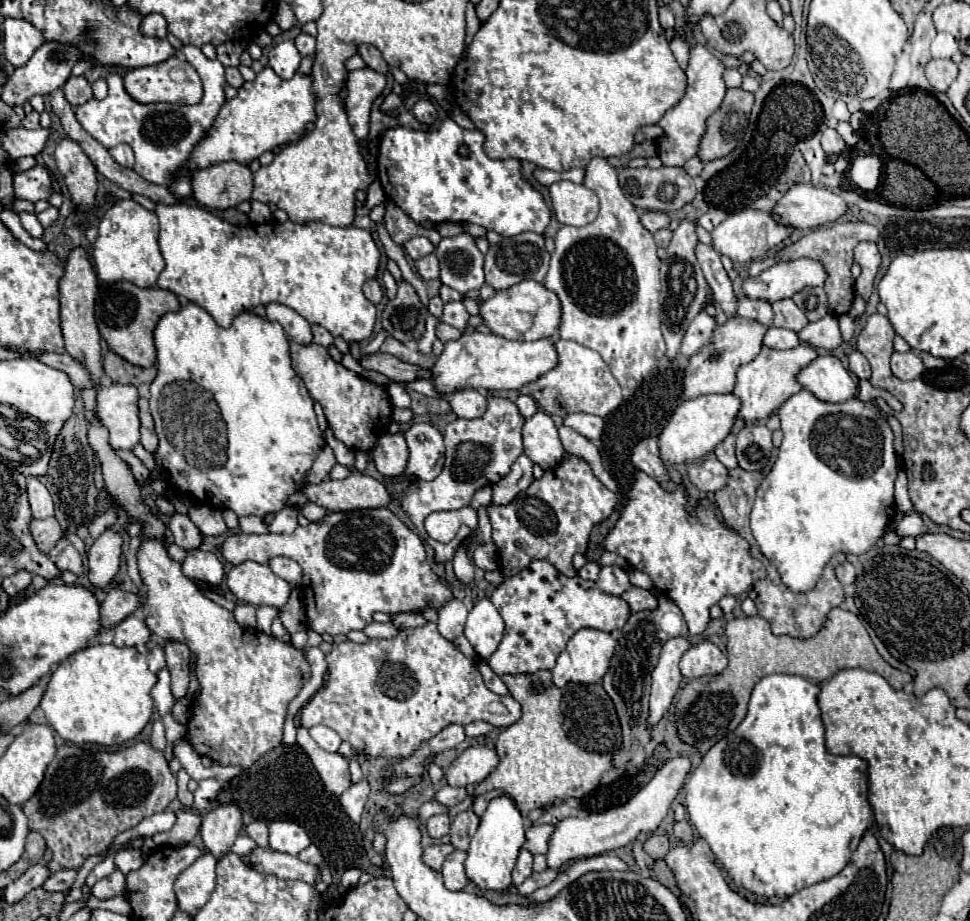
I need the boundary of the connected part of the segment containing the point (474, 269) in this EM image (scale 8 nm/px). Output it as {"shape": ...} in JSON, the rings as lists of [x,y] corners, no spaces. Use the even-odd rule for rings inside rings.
{"shape":[[[460,233],[454,237],[444,237],[434,255],[440,261],[439,279],[444,285],[460,293],[478,291],[484,285],[484,255],[476,247],[476,239],[472,235]]]}

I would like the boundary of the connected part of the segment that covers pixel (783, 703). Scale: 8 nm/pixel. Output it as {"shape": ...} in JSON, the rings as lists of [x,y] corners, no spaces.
{"shape":[[[766,675],[764,679],[760,679],[752,691],[746,719],[730,735],[726,735],[722,741],[710,747],[710,751],[704,755],[702,763],[692,771],[684,787],[686,789],[686,811],[690,817],[690,823],[694,825],[698,835],[710,845],[716,861],[726,869],[726,873],[736,885],[766,899],[790,897],[804,887],[826,881],[834,877],[836,873],[840,873],[850,861],[852,853],[856,851],[862,835],[874,825],[874,811],[868,803],[868,775],[866,775],[868,763],[856,755],[842,757],[842,755],[832,755],[826,751],[824,723],[822,723],[820,707],[818,707],[818,693],[820,693],[820,685],[800,675]]]}

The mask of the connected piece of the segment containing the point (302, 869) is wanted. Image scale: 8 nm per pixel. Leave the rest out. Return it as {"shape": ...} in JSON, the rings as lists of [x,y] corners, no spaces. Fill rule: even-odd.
{"shape":[[[256,847],[252,851],[252,855],[242,857],[242,859],[250,867],[254,867],[256,871],[272,873],[280,879],[300,879],[300,881],[306,881],[306,883],[314,885],[316,877],[320,875],[320,867],[316,867],[312,863],[304,863],[294,855],[278,853],[278,851],[272,851],[272,849]]]}

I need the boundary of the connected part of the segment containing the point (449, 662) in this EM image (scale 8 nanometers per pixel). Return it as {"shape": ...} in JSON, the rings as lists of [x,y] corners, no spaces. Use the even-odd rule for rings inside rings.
{"shape":[[[426,623],[424,627],[416,629],[402,629],[394,639],[372,639],[364,645],[344,641],[334,643],[332,653],[326,655],[328,661],[328,681],[326,685],[302,707],[300,723],[302,727],[310,729],[314,725],[326,725],[334,729],[344,741],[348,741],[354,749],[362,749],[368,757],[390,757],[402,759],[412,755],[418,745],[444,727],[458,723],[468,725],[472,721],[486,721],[494,727],[508,727],[516,723],[522,715],[518,701],[512,695],[496,695],[492,693],[476,669],[476,663],[464,657],[454,643],[444,639],[438,633],[436,623]],[[500,699],[508,707],[508,715],[492,715],[488,705]]]}

